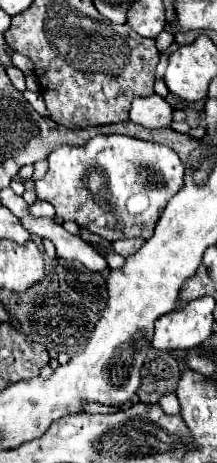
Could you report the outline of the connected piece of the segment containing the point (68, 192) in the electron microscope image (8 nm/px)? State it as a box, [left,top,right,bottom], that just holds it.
[36,135,184,241]

